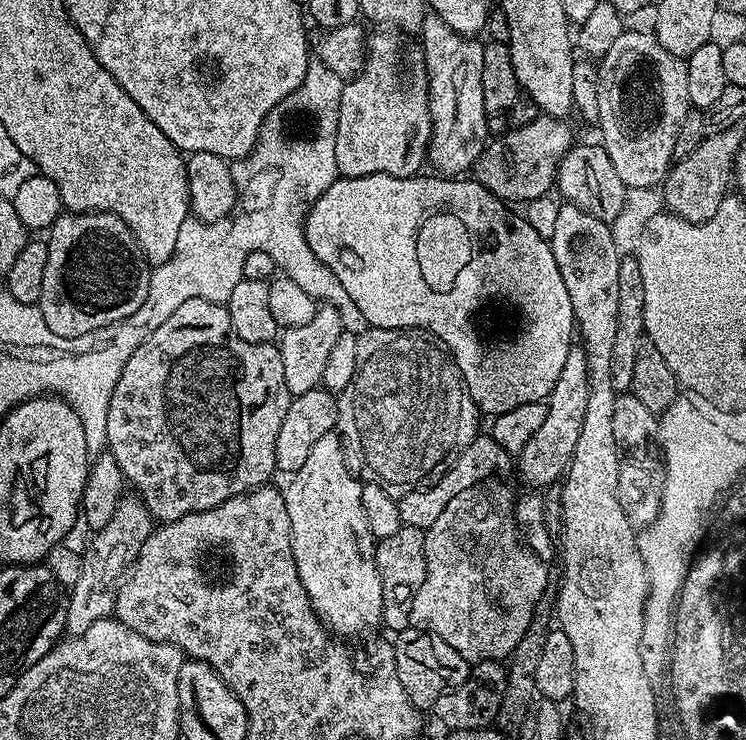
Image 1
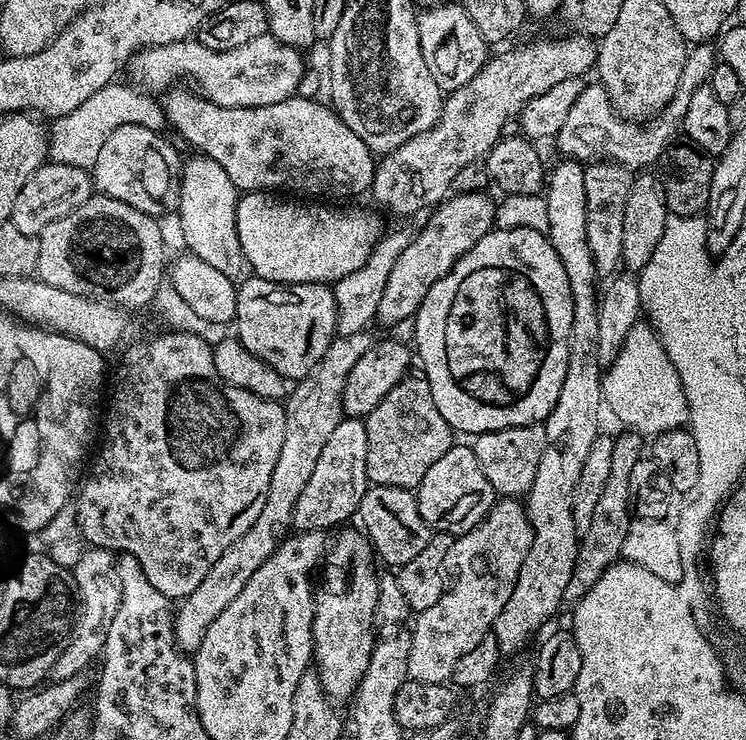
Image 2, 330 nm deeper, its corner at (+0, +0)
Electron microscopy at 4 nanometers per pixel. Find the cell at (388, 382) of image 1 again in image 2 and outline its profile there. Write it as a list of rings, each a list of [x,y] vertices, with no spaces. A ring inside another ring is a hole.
[[[409,374],[378,402],[376,409],[364,420],[366,426],[366,474],[372,484],[385,484],[386,486],[398,486],[399,488],[410,488],[415,490],[426,475],[426,470],[446,454],[454,443],[452,427],[438,414],[438,406],[434,406],[434,394],[430,394],[430,386],[423,375]]]

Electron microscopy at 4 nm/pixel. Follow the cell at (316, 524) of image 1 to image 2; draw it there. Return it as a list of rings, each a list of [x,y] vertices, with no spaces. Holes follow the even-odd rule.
[[[345,527],[345,532],[335,533],[336,541],[331,541],[326,555],[322,561],[322,573],[320,584],[315,589],[316,613],[314,614],[314,626],[312,627],[312,655],[314,657],[314,671],[319,676],[326,694],[332,697],[333,701],[341,702],[353,695],[356,687],[362,682],[362,676],[366,674],[366,668],[370,666],[370,656],[378,639],[374,631],[374,606],[378,606],[378,586],[380,576],[372,565],[374,553],[372,544],[363,531],[355,527]]]

